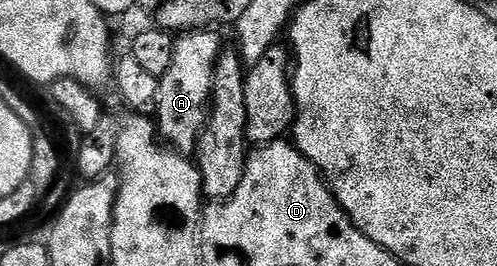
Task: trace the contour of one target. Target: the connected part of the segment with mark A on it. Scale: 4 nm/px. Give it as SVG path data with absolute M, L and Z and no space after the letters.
M212 29L189 31L176 39L172 67L159 79L158 105L155 122L158 134L167 146L181 155L191 156L200 140L200 134L208 126L208 112L212 102L214 69L220 59L222 44Z

